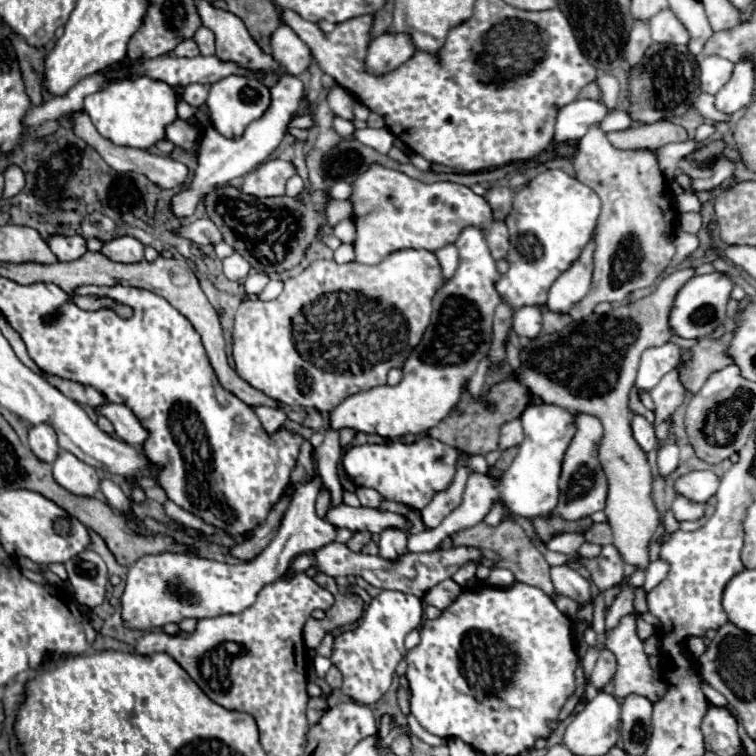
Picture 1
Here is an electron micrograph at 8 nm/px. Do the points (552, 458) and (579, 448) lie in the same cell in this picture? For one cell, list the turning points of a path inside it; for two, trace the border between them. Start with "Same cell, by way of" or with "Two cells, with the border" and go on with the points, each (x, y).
Two cells, with the border (553, 516), (554, 509), (558, 506), (560, 498), (559, 480), (564, 455), (575, 435), (574, 414)

